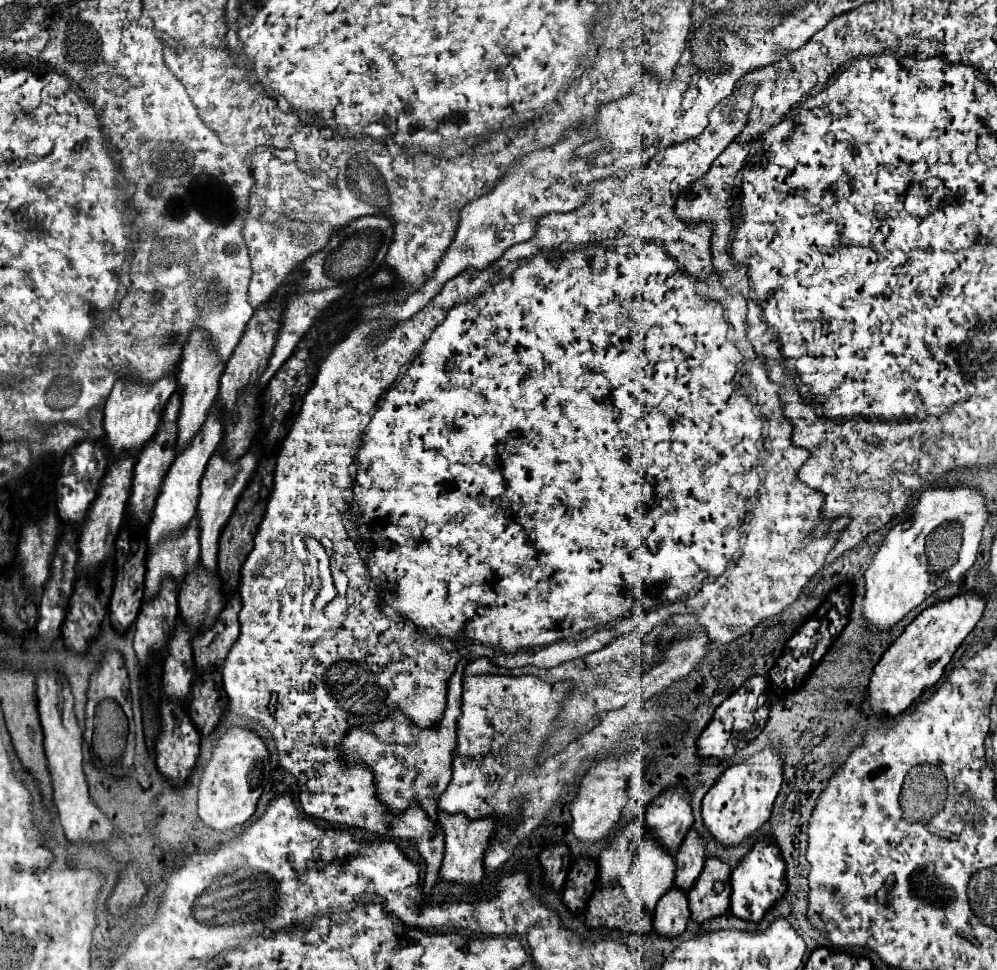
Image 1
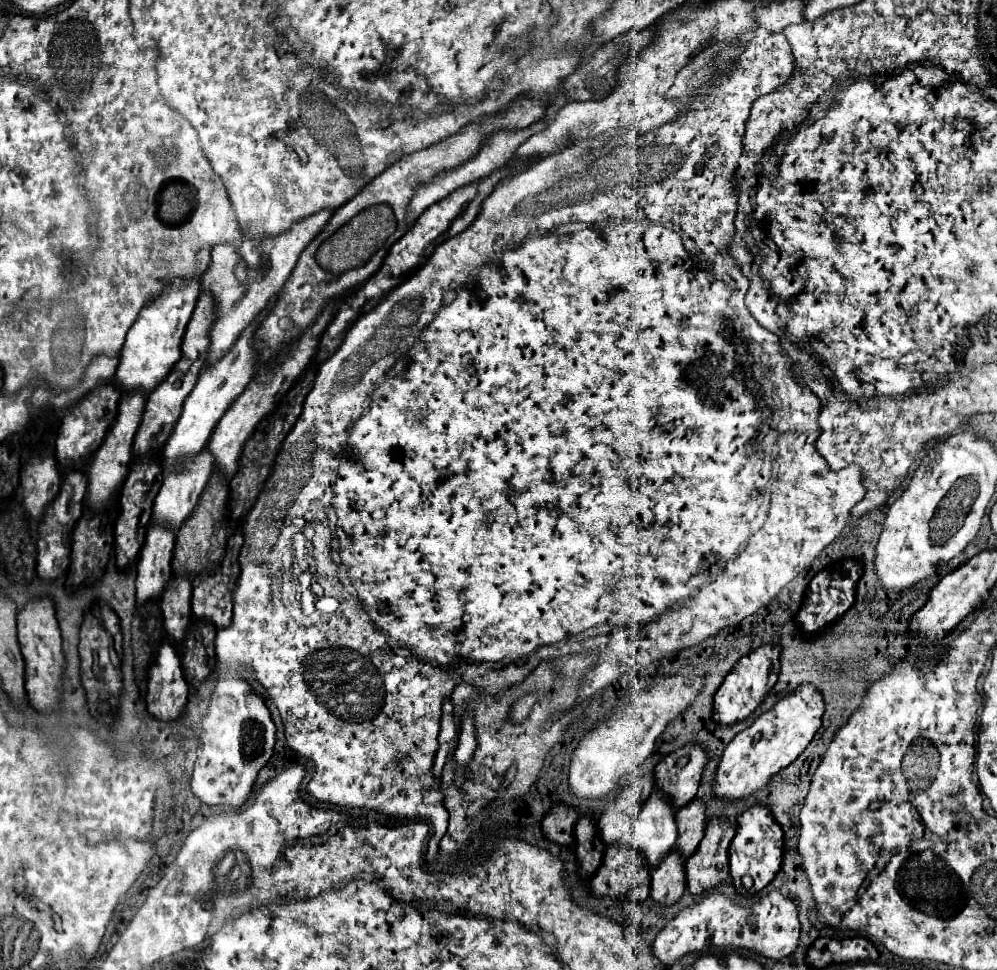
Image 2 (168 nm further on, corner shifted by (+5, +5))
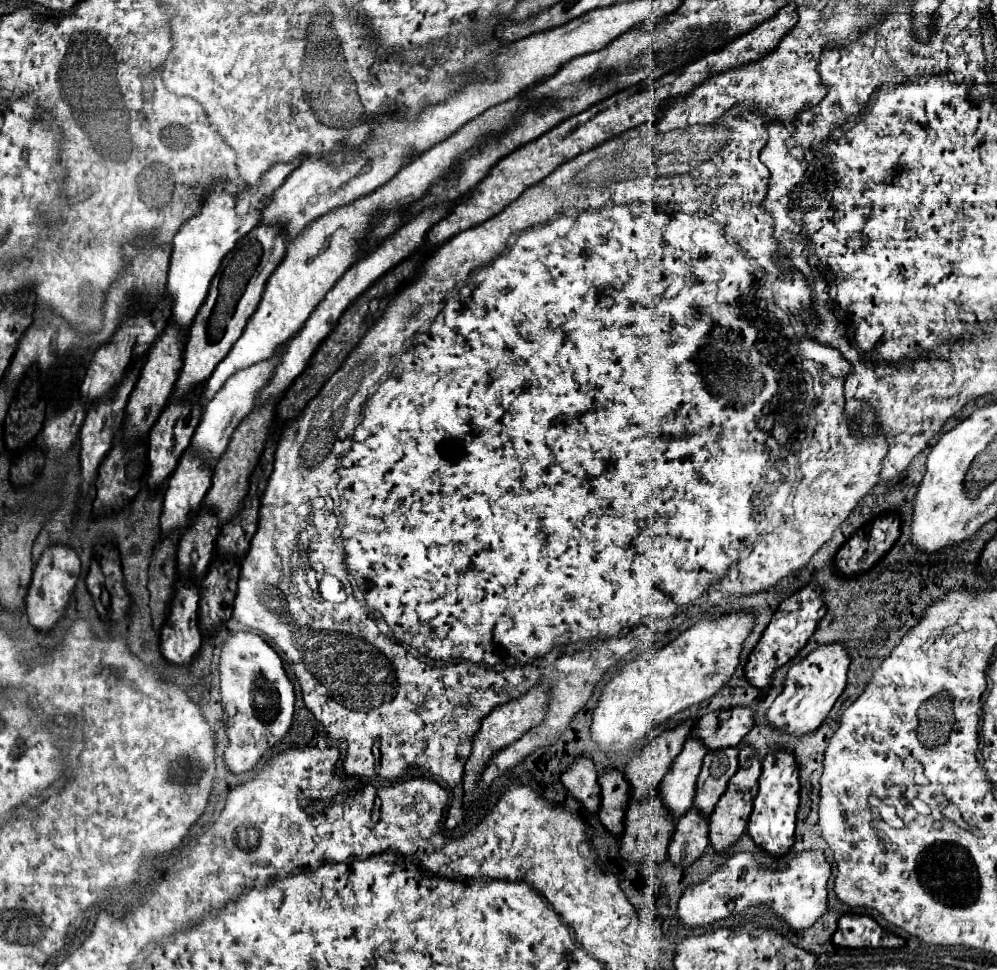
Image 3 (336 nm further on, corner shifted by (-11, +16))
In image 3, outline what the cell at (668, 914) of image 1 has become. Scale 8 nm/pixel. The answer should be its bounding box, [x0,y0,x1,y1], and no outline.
[670,806,708,866]

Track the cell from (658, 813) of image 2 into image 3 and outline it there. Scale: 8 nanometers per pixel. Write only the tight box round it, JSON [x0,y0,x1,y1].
[660,734,708,820]

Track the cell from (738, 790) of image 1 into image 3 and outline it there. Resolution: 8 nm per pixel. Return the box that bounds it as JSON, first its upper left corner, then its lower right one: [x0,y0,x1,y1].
[768,642,850,736]

